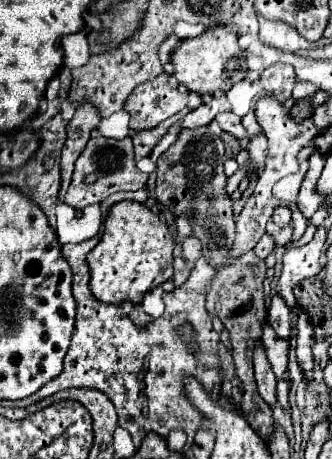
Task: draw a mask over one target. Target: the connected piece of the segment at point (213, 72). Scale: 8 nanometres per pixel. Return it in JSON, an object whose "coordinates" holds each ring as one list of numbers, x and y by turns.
{"coordinates":[[212,27,204,33,180,41,180,45,172,51,170,63,174,67,172,77,184,85,188,91,194,91,198,95,204,93,216,93,216,91,228,91,234,83,242,81,248,67,244,51,238,47,238,31,236,27]]}

